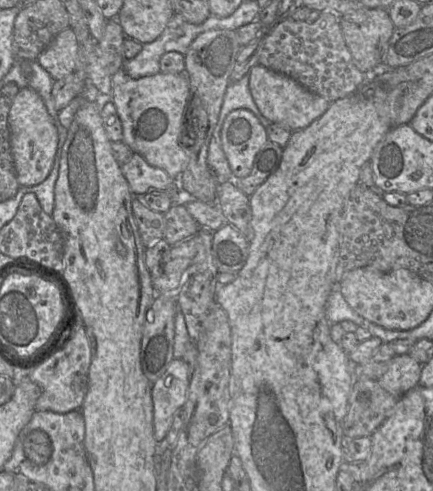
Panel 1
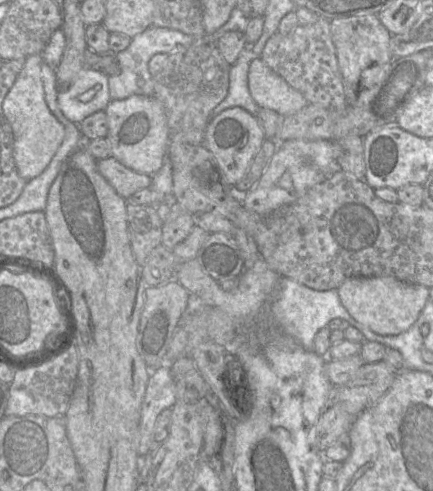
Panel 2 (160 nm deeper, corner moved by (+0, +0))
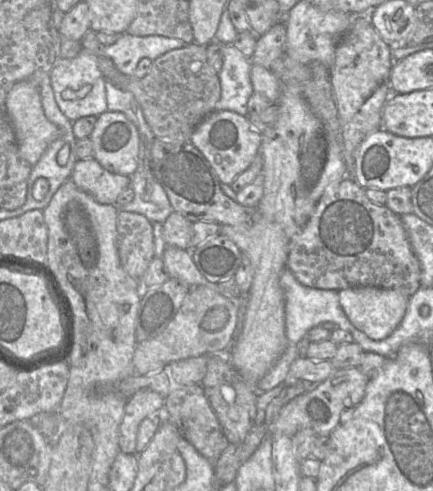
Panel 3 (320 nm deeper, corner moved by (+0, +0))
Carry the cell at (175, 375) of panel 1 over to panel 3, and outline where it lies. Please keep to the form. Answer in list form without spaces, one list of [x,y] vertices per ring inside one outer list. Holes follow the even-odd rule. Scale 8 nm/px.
[[[152,390],[139,391],[127,399],[119,427],[119,449],[136,453],[136,437],[140,422],[149,414],[163,412],[165,398]]]

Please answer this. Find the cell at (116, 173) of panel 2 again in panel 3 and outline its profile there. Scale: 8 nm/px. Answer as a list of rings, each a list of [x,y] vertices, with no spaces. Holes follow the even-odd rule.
[[[94,158],[78,159],[70,179],[102,204],[116,204],[119,194],[131,184],[130,176],[110,172]]]

